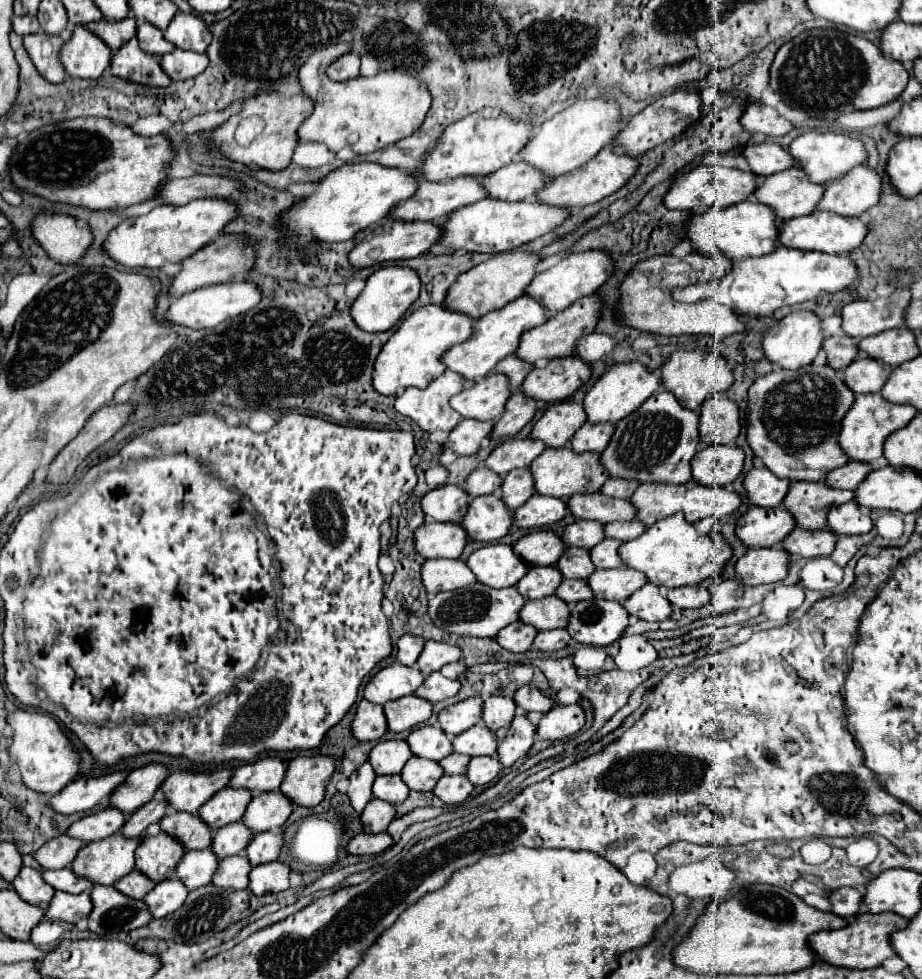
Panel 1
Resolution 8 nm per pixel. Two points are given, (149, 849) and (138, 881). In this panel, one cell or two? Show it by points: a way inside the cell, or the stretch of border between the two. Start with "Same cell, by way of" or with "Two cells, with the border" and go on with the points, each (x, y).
Two cells, with the border (135, 867), (138, 870), (140, 870), (142, 874), (146, 874), (148, 878), (151, 878), (156, 883)

